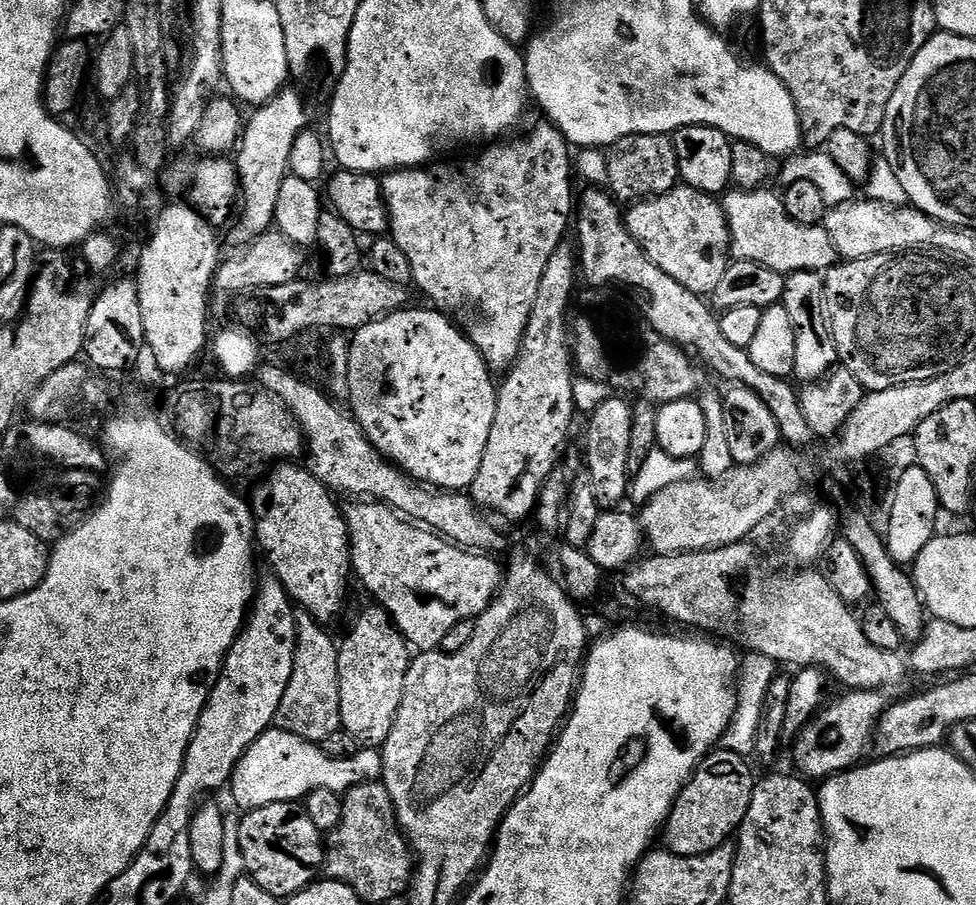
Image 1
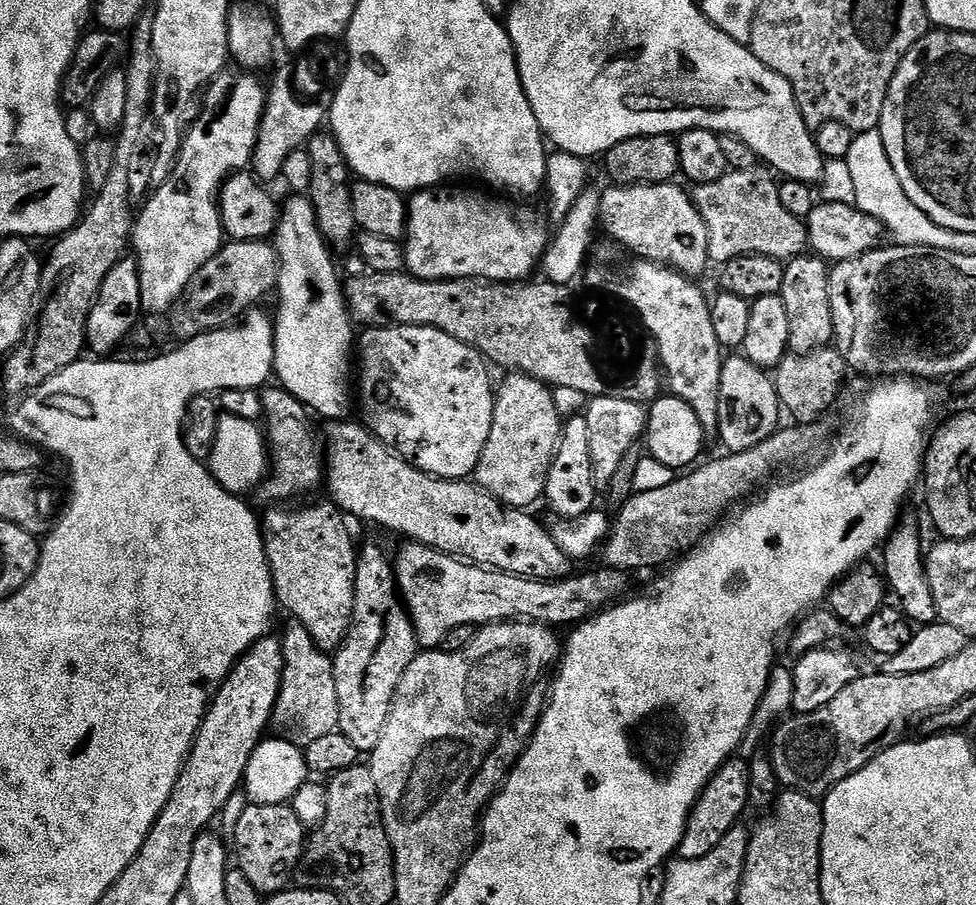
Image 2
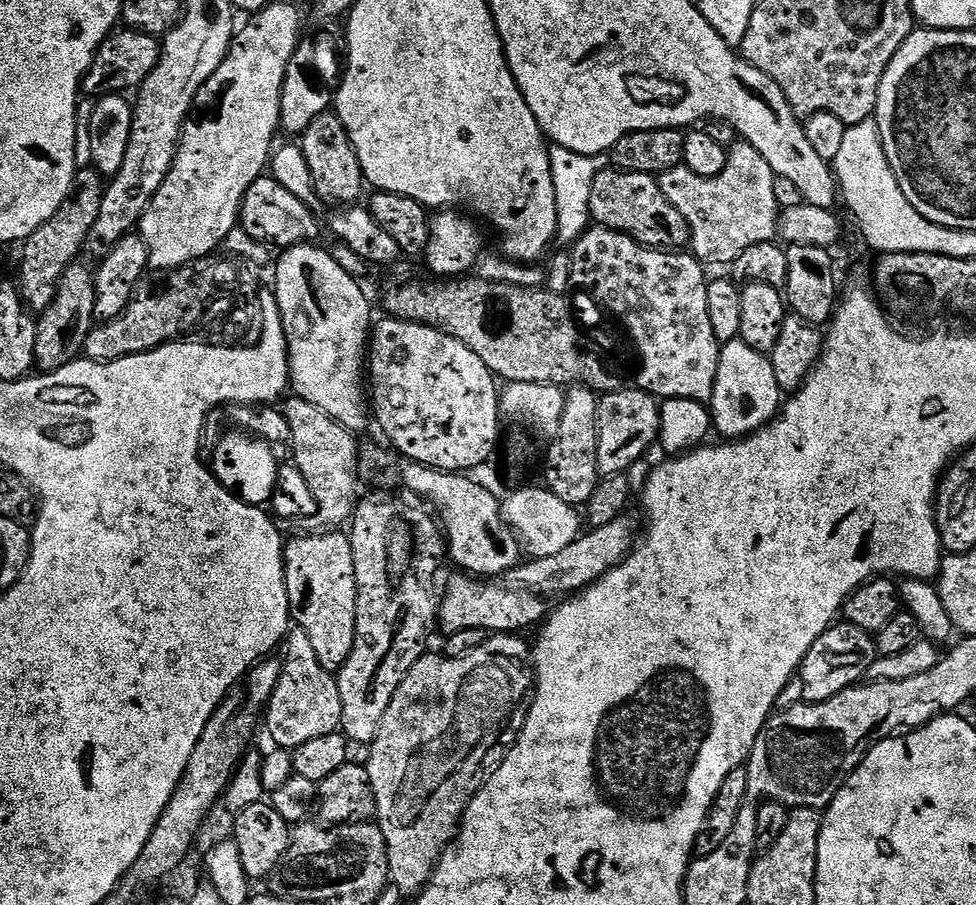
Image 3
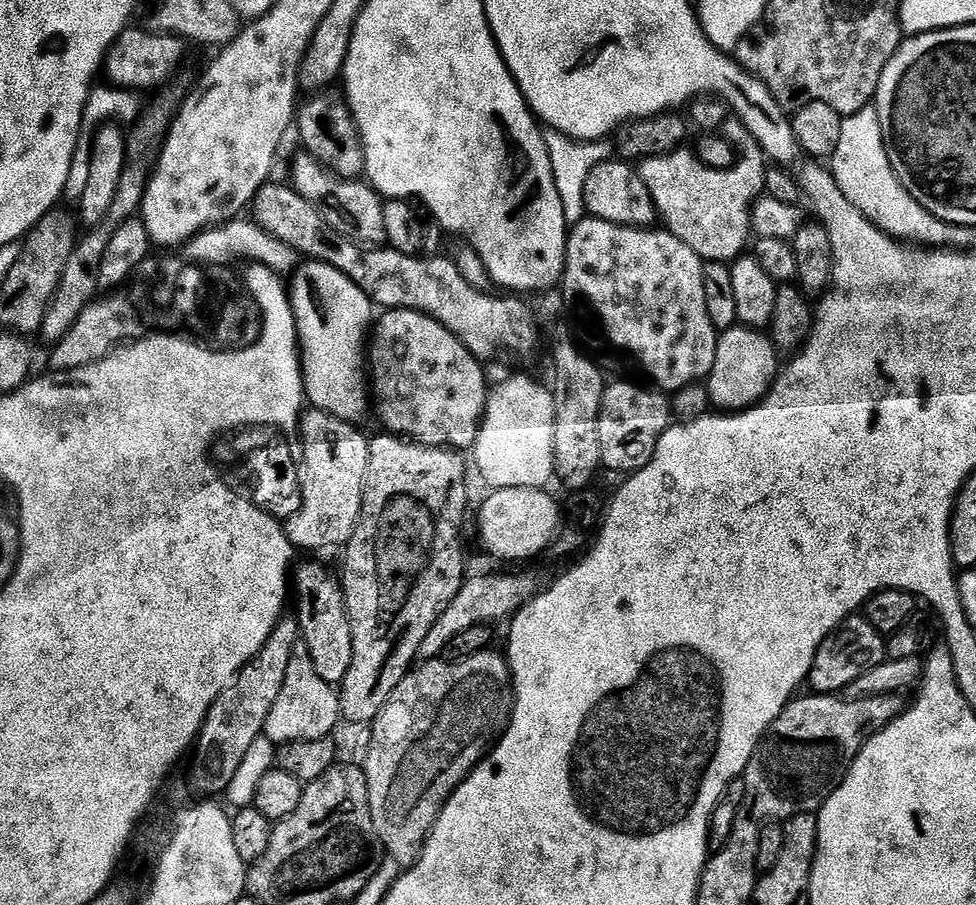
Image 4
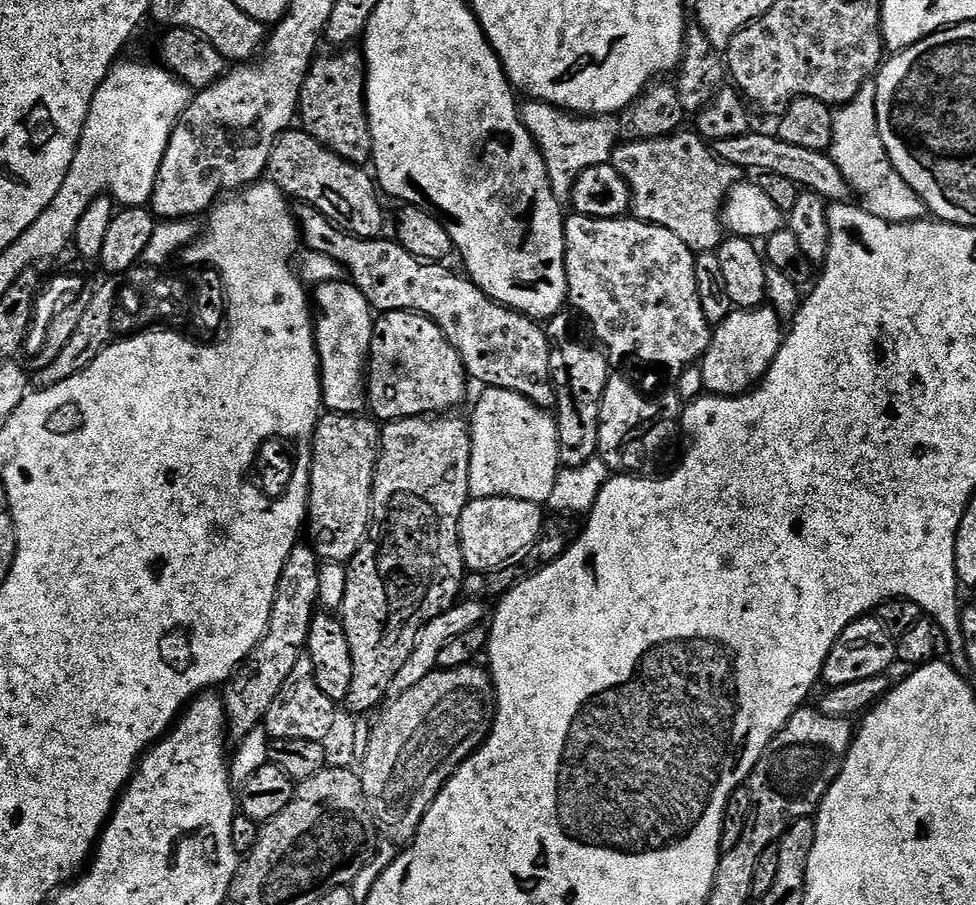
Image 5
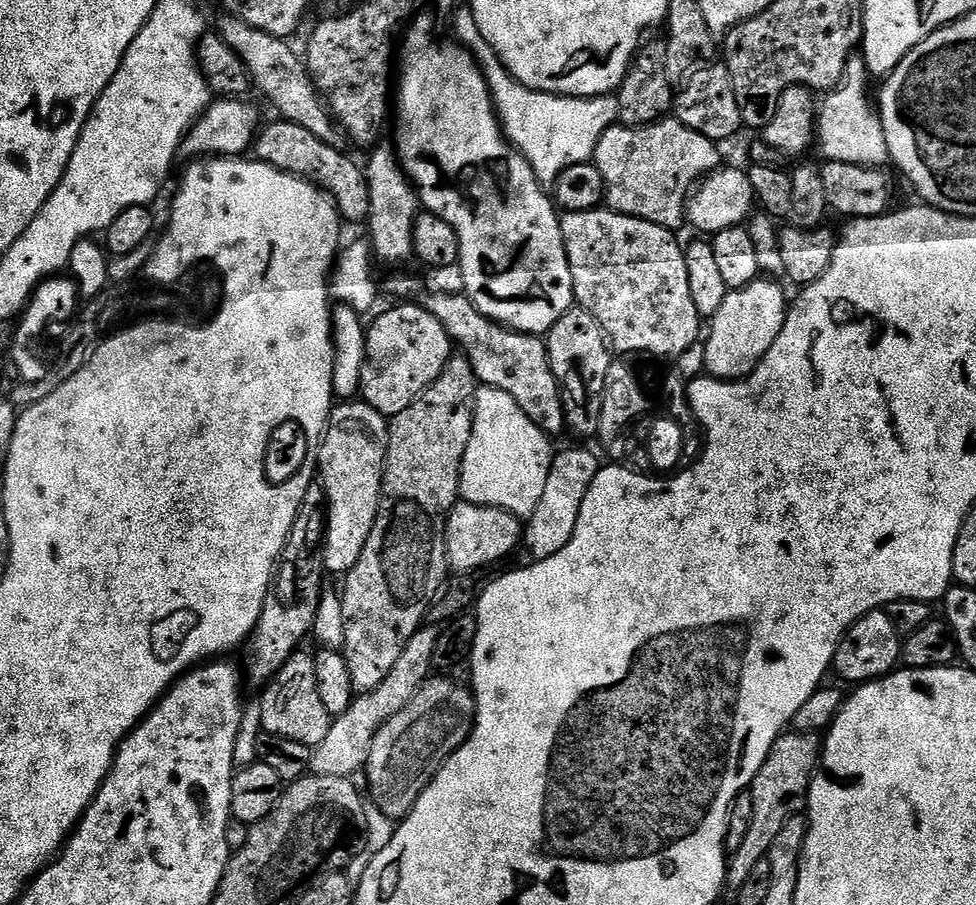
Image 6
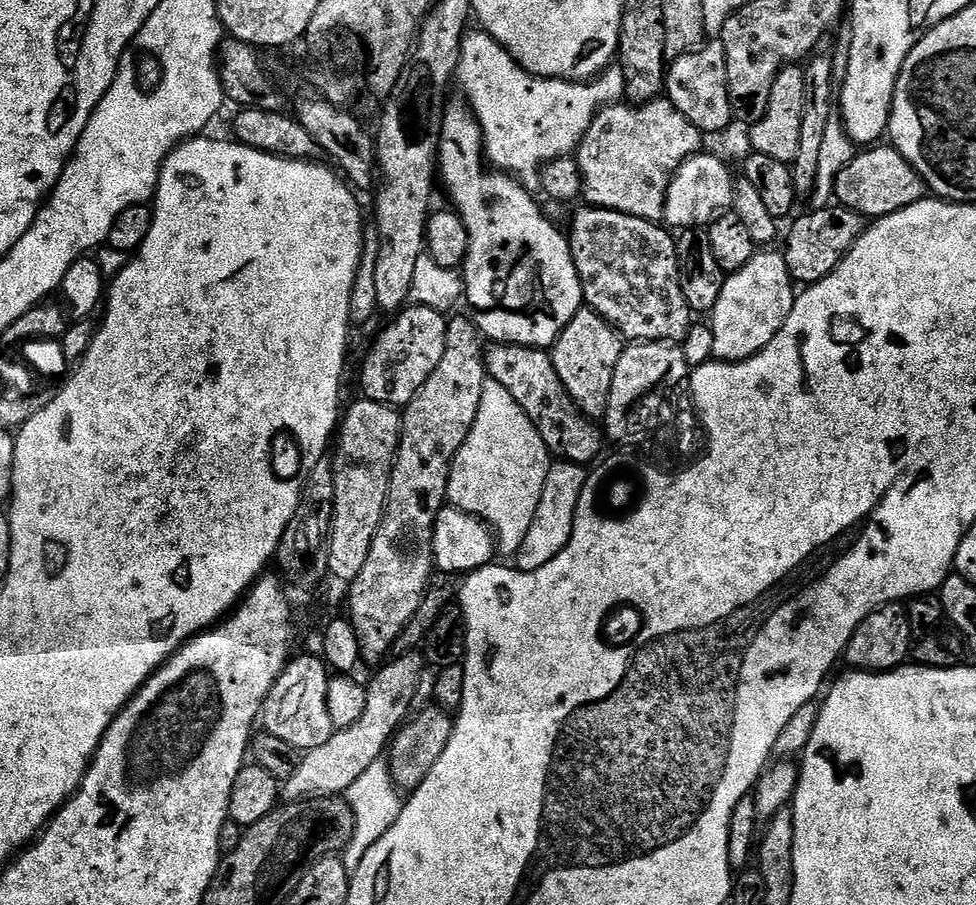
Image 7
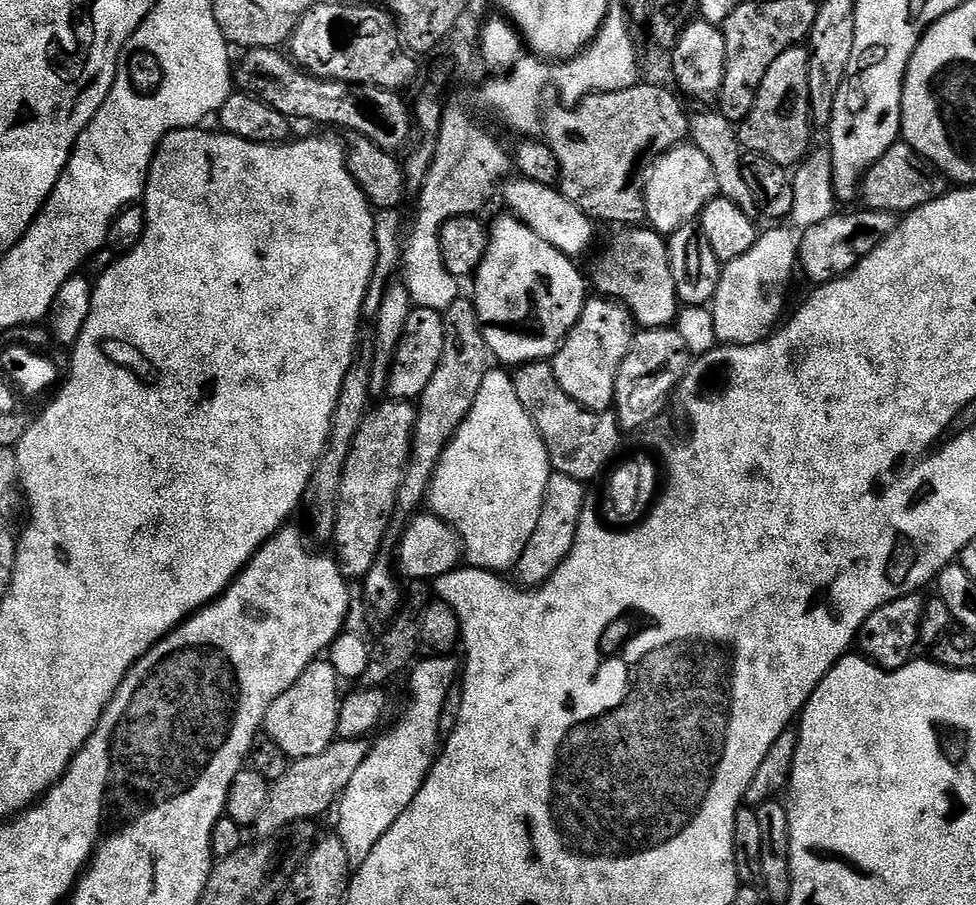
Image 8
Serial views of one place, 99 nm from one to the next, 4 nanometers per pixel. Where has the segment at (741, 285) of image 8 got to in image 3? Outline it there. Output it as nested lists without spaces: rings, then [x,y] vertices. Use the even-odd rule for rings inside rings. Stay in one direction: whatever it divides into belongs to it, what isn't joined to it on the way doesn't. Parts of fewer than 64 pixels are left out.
[[[739,338],[723,345],[718,358],[718,378],[714,378],[714,394],[710,401],[711,427],[720,431],[724,438],[743,438],[765,428],[775,420],[782,407],[782,393],[778,386],[778,378],[774,378],[774,366],[765,353],[754,350],[754,346],[746,346]]]

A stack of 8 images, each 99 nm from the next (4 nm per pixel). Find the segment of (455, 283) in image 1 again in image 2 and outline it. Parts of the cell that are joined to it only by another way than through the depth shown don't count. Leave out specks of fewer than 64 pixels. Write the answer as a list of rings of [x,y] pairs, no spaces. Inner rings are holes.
[[[437,186],[434,188],[421,188],[420,191],[411,193],[410,199],[408,200],[408,231],[406,233],[406,239],[403,241],[403,246],[404,246],[404,267],[407,269],[409,273],[413,276],[417,276],[420,280],[495,280],[496,283],[498,284],[515,284],[517,282],[524,282],[529,279],[528,276],[531,274],[532,271],[539,269],[541,267],[542,261],[544,259],[544,251],[548,248],[548,242],[550,239],[550,231],[548,232],[548,224],[549,221],[546,219],[544,221],[544,216],[540,212],[535,212],[534,209],[532,208],[515,208],[514,205],[512,204],[507,204],[512,203],[509,202],[507,199],[504,200],[495,200],[494,197],[492,196],[487,196],[492,195],[489,194],[487,191],[484,192],[471,192],[470,189],[468,188],[452,188],[456,186]]]

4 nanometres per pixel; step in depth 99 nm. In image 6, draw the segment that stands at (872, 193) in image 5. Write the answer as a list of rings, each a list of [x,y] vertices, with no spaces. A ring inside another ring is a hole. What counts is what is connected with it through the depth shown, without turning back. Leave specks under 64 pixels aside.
[[[854,54],[848,60],[840,85],[823,97],[818,108],[818,148],[820,144],[821,150],[824,151],[823,159],[825,161],[837,160],[847,164],[857,164],[863,168],[878,169],[883,169],[889,163],[884,127],[873,101],[872,104],[868,101],[868,83],[870,83],[870,77],[864,57],[860,54]]]

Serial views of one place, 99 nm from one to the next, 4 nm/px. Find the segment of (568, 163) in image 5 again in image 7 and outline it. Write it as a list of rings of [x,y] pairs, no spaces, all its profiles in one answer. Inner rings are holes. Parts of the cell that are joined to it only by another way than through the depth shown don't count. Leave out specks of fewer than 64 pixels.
[[[479,26],[469,27],[464,34],[462,54],[458,58],[455,83],[464,91],[463,99],[480,123],[484,135],[483,151],[499,171],[513,176],[526,191],[533,194],[541,191],[540,174],[545,164],[563,156],[572,156],[586,138],[586,132],[594,118],[604,108],[624,100],[626,78],[619,66],[609,66],[599,76],[577,82],[575,80],[547,80],[525,70],[489,32]]]

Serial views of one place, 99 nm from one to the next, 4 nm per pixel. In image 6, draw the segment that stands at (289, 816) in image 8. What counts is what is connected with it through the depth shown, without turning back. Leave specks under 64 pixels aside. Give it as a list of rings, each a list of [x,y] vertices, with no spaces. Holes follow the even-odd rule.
[[[421,626],[406,642],[406,650],[402,650],[402,655],[398,657],[398,662],[394,662],[390,674],[386,674],[386,679],[382,686],[377,686],[375,690],[359,693],[353,699],[352,705],[346,710],[346,714],[333,719],[330,730],[322,743],[315,745],[312,754],[311,771],[318,776],[346,776],[355,777],[355,772],[365,767],[368,763],[370,746],[382,730],[382,726],[402,706],[410,703],[410,698],[418,694],[418,690],[430,679],[433,671],[432,659],[434,658],[434,646],[438,643],[440,628],[436,626]]]

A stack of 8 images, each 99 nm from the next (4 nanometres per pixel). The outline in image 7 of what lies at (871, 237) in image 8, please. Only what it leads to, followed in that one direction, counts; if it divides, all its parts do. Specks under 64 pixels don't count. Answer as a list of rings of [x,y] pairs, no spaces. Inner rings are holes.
[[[829,206],[811,211],[805,216],[798,217],[797,215],[791,221],[793,224],[788,228],[788,241],[782,245],[788,273],[800,286],[816,284],[834,272],[844,255],[858,242],[858,238],[866,227],[865,217],[849,208]]]

